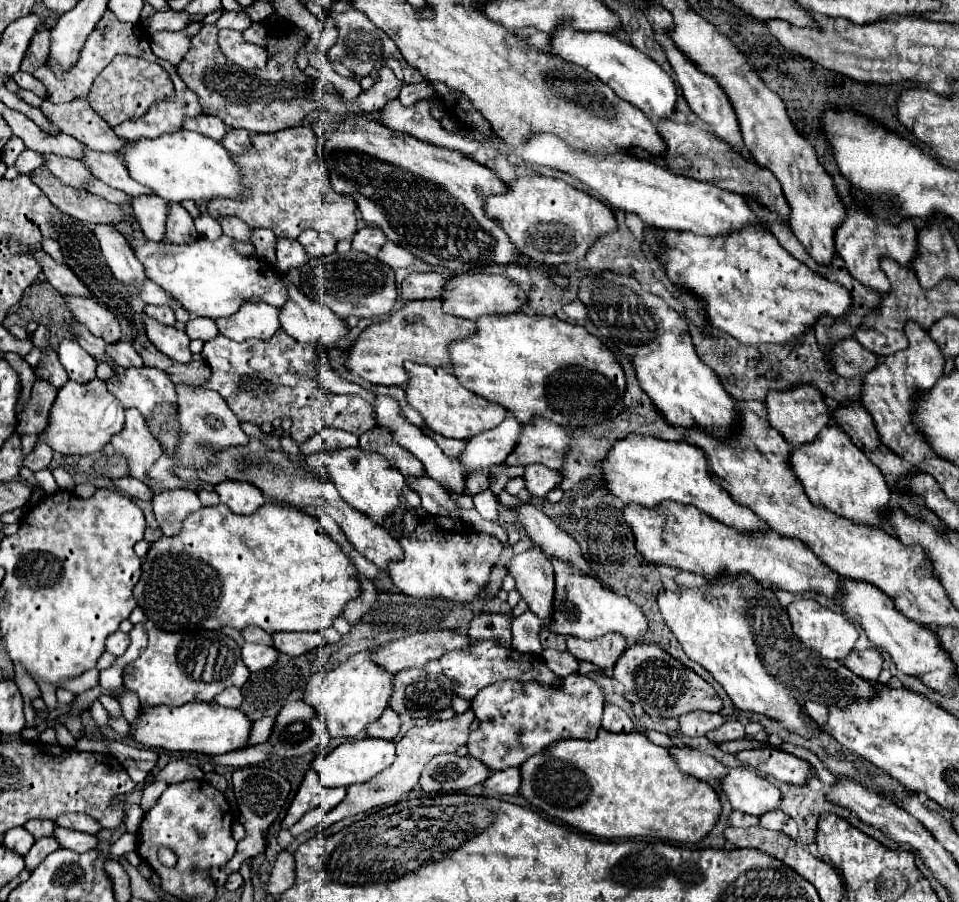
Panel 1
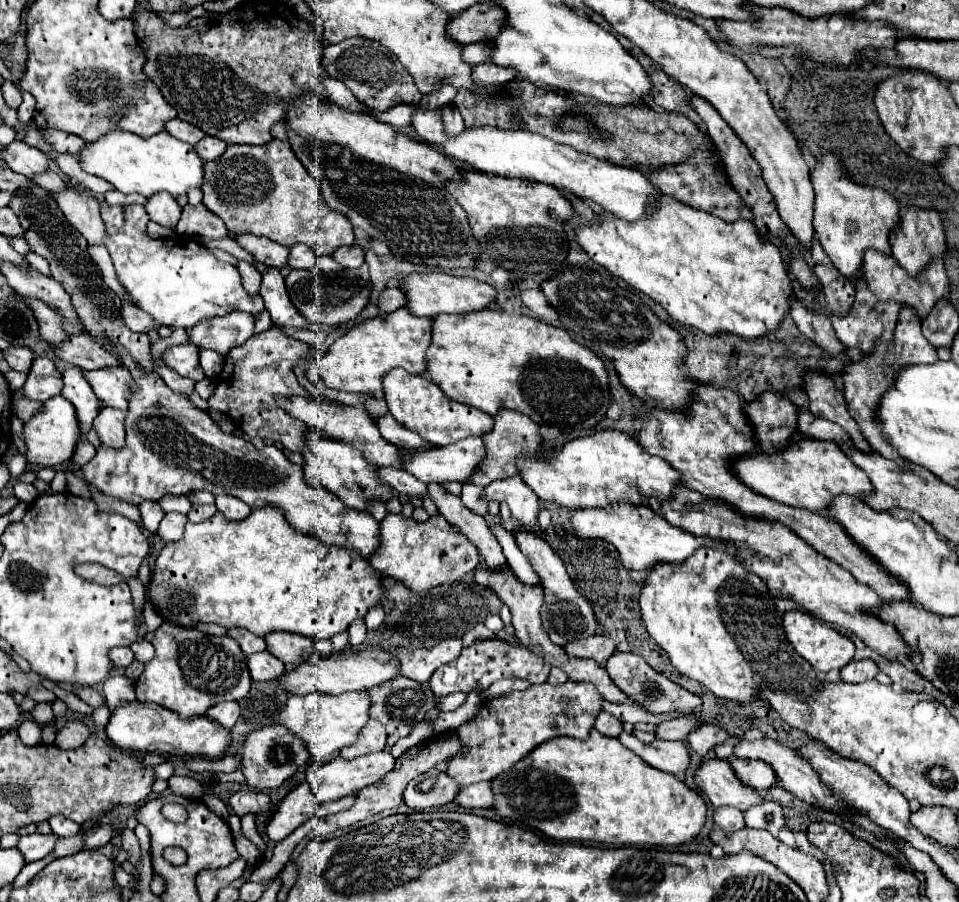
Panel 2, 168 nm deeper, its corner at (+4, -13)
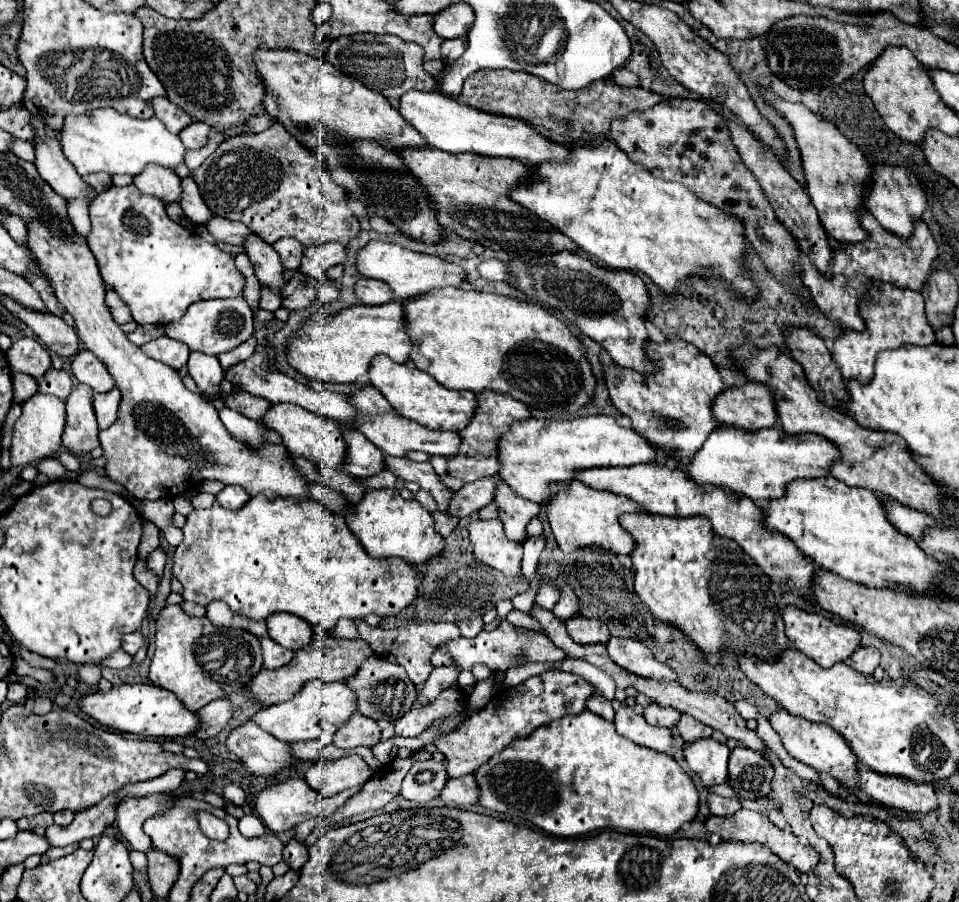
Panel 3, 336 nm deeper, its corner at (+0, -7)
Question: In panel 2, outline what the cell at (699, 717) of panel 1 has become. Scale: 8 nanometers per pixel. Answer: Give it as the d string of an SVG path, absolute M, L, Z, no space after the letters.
M682 716L682 718L674 718L668 722L658 724L656 728L656 736L660 740L676 740L676 742L686 742L686 738L690 736L690 730L696 730L702 722L696 716Z

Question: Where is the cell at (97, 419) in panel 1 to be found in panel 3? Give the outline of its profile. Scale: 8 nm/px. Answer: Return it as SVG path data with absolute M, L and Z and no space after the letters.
M42 392L30 396L30 400L22 404L22 416L14 424L12 446L10 446L12 466L28 466L30 462L54 456L62 446L64 424L66 424L66 412L64 412L64 402L60 398Z

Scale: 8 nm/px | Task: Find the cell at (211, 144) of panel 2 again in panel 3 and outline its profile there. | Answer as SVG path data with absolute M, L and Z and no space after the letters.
M192 122L190 126L186 126L186 130L178 134L178 138L186 148L202 148L208 142L208 132L210 132L208 124Z

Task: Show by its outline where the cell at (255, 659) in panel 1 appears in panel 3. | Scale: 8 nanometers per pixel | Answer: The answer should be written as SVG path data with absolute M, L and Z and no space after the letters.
M262 638L260 640L262 642L262 656L264 656L264 668L270 668L270 670L274 670L274 668L282 668L282 666L286 666L292 658L294 658L294 652L292 650L288 650L288 648L284 648L284 646L280 646L280 644L276 644L272 638Z

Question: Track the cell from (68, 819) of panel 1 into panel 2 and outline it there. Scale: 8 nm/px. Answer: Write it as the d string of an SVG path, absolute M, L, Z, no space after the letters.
M54 816L48 820L50 826L52 826L52 832L60 838L66 838L66 836L74 836L80 832L80 824L64 818L64 816Z

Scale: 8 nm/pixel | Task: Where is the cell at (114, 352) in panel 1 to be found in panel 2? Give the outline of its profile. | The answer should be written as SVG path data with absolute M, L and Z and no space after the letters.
M88 334L68 336L68 340L56 350L60 358L80 366L82 370L100 370L100 368L118 366L118 360L110 352L106 352L96 340L92 340Z

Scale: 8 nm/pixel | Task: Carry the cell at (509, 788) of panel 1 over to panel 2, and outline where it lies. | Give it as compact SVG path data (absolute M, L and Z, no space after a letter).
M478 782L474 786L464 786L456 802L464 808L492 808L494 792L490 790L490 782Z

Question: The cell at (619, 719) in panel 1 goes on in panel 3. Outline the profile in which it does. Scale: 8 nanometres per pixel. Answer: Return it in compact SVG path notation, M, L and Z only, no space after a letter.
M594 694L590 696L590 700L586 700L586 708L606 720L614 720L614 708L610 704L608 698L604 698L602 694Z

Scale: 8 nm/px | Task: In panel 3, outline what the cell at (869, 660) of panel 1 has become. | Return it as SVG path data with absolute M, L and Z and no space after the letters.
M874 646L868 648L858 648L852 656L850 656L850 666L862 674L872 674L876 670L876 666L880 664L880 652Z

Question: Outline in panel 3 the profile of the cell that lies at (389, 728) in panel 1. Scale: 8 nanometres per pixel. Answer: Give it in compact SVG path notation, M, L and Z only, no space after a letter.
M358 712L350 716L350 720L334 734L334 744L344 750L356 746L374 746L378 740L380 740L378 724Z

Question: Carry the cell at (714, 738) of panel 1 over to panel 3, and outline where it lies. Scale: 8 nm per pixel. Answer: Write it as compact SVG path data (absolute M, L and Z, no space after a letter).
M686 714L680 716L676 728L678 728L680 736L682 736L686 742L696 740L696 738L702 738L702 736L712 736L712 728L710 728L710 726L702 724L702 722L694 720L692 716L686 716Z

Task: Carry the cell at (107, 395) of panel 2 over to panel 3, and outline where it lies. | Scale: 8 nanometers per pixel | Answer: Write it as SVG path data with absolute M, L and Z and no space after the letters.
M80 350L74 356L72 374L78 382L90 386L96 392L108 392L114 388L114 380L110 376L110 372L90 350Z

